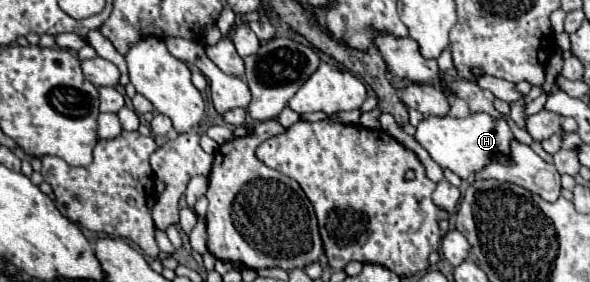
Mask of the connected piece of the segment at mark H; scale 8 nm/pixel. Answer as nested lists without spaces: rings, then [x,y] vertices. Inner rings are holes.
[[[472,113],[470,116],[458,119],[452,116],[426,116],[416,130],[416,142],[422,144],[434,162],[442,168],[452,170],[462,180],[474,178],[476,172],[486,168],[490,162],[510,164],[510,142],[514,140],[508,124],[497,120],[486,113]],[[458,140],[462,140],[458,144]]]

